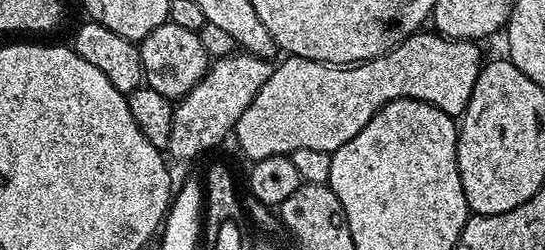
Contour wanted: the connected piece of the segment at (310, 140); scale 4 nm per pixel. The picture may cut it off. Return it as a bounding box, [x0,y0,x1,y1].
[233,31,484,162]

